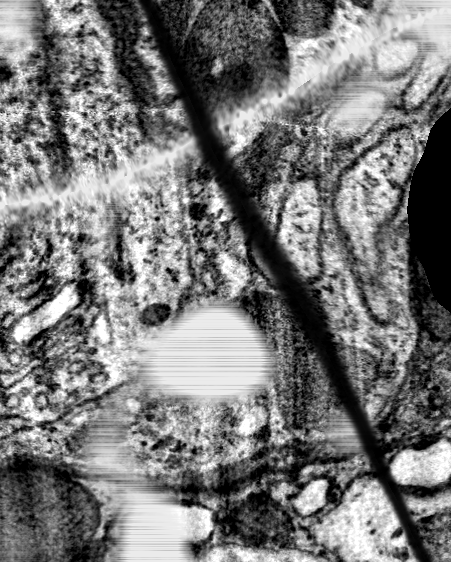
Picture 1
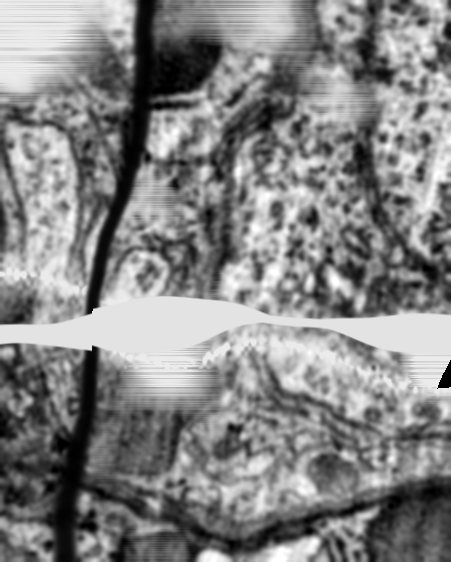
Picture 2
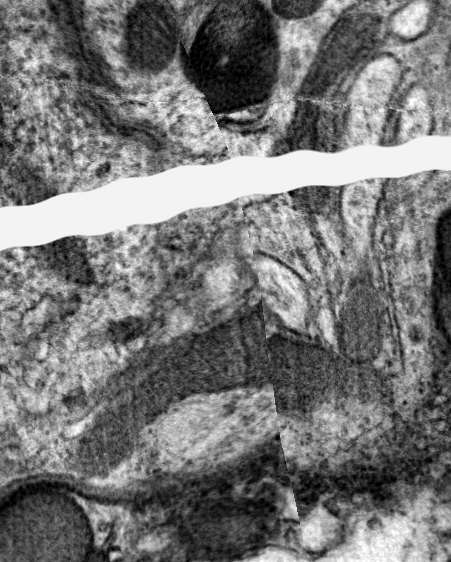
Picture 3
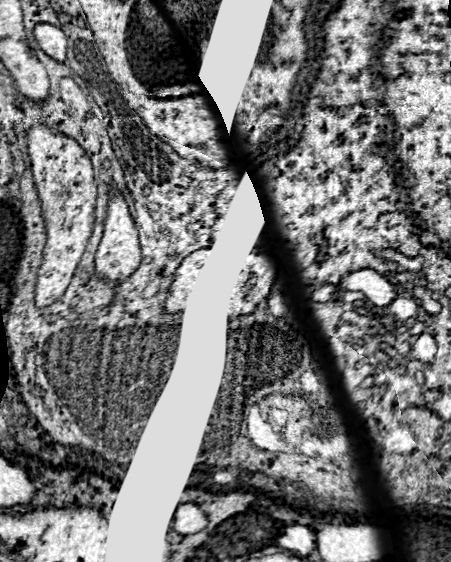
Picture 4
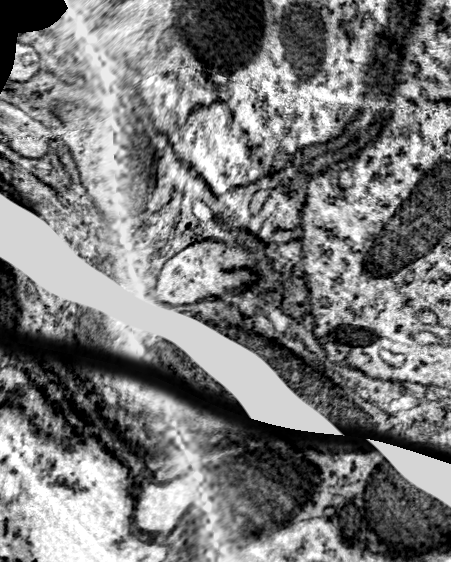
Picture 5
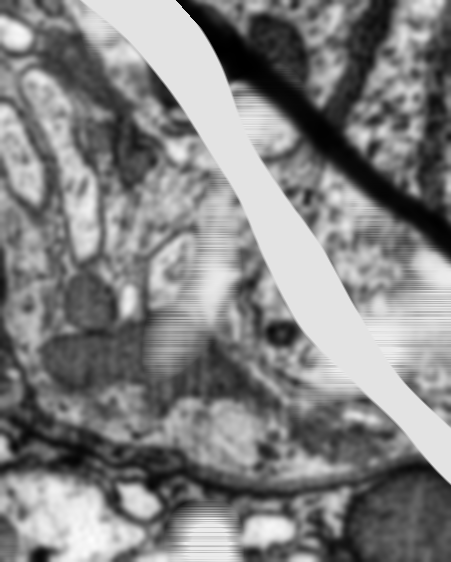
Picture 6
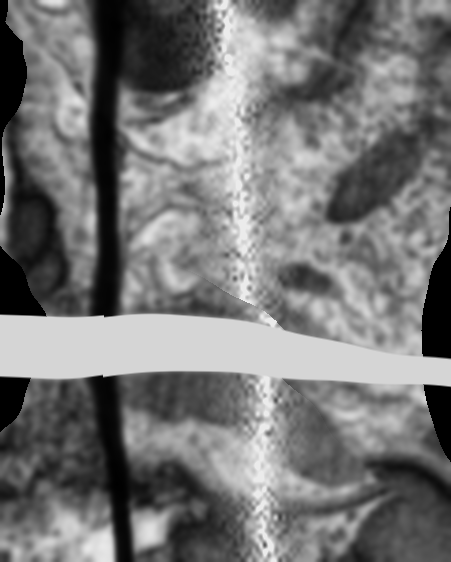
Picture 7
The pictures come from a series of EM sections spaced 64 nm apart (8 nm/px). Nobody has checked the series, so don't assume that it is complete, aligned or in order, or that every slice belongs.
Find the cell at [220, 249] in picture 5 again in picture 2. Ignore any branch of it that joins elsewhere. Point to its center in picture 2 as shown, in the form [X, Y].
[143, 275]

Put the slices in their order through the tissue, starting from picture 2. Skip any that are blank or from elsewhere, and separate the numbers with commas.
2, 4, 1, 6, 3, 7, 5

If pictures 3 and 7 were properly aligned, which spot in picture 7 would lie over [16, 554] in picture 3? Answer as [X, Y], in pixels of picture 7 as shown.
[448, 551]

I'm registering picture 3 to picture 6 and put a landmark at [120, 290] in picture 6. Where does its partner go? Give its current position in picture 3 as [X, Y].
[335, 317]

